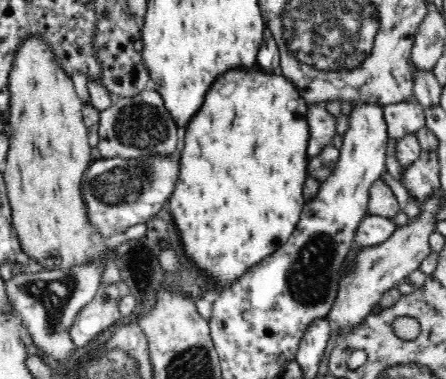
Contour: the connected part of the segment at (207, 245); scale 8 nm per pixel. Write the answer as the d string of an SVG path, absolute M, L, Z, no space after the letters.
M255 66L237 67L229 69L227 73L221 73L215 83L206 91L203 105L191 117L191 121L186 123L185 138L183 139L183 150L178 161L179 177L172 191L170 199L167 201L171 208L173 222L182 233L182 243L186 254L195 262L197 268L201 268L209 278L213 278L216 283L215 289L224 288L242 276L253 265L258 264L262 259L266 259L279 247L286 243L289 236L294 232L299 221L303 206L307 200L303 198L303 186L308 174L309 155L307 153L310 142L308 117L308 102L297 91L297 87L285 75L268 73Z

